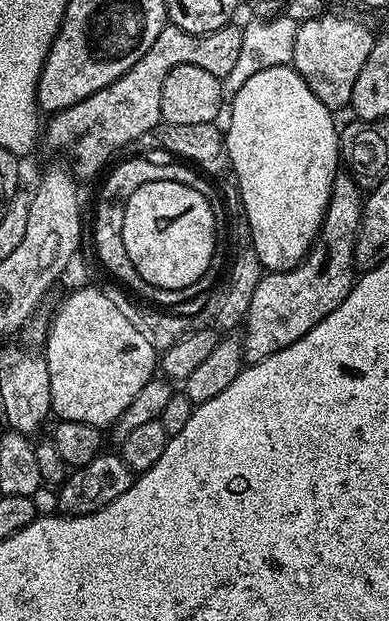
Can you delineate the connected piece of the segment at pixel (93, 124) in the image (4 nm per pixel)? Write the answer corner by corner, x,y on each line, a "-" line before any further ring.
167,23
160,30
156,42
152,42
148,54
144,54
144,58
140,58
140,62
136,62
132,70
120,74
120,78
104,86
104,90
96,90
96,94
84,98
84,102
76,102
74,106
53,113
47,119
50,121
47,124
45,121
44,124
44,144
70,155
69,163
75,177
94,176
98,171
101,173
115,159
114,152
128,147
133,140
138,140
149,132
151,135
163,123
160,90
164,87
164,78
168,78
168,70
176,66
195,64
208,68
213,76
219,78
232,72
242,41
242,28
234,27
227,26
197,36

